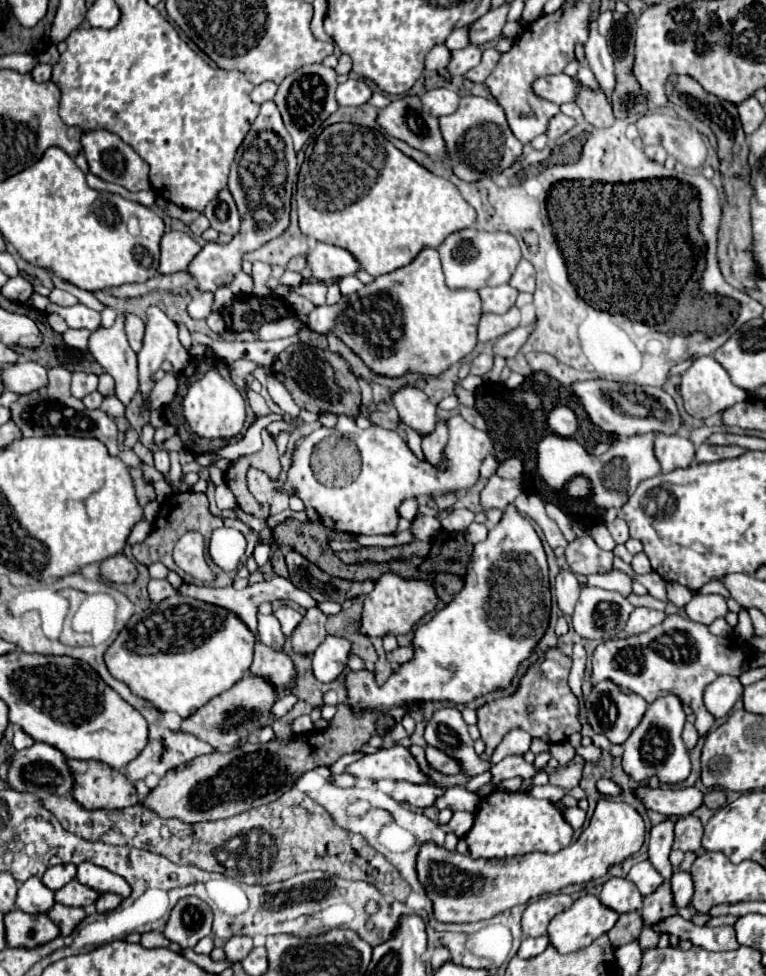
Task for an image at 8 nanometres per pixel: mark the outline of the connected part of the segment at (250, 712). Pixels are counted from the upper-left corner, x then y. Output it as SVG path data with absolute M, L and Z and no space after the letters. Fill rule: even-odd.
M248 673L244 675L244 679L240 679L240 683L236 683L236 687L224 691L224 695L218 695L216 699L212 699L212 703L206 703L204 707L200 707L200 711L186 717L180 729L196 735L198 739L210 743L212 747L234 747L246 741L248 735L258 733L262 727L274 721L272 705L278 701L278 697L280 691L276 691L272 683L260 679L258 675Z

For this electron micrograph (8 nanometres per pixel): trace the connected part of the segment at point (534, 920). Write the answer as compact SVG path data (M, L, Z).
M558 893L558 895L548 895L542 897L534 903L530 903L524 913L522 913L522 931L526 937L540 937L546 935L548 923L554 915L562 913L564 909L568 909L572 905L572 897Z

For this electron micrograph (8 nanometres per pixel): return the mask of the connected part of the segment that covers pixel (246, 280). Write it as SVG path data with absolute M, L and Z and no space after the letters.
M241 271L229 285L235 296L251 295L253 280L252 277Z

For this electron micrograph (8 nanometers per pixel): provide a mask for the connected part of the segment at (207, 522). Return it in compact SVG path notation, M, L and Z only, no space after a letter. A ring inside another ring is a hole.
M186 491L186 493L174 493L166 503L162 503L160 507L160 513L154 521L154 529L152 533L138 545L132 545L132 555L138 563L142 565L152 565L156 561L164 563L168 569L176 571L186 583L192 583L192 577L188 577L184 571L176 569L176 563L172 561L172 549L174 549L174 543L176 543L176 535L184 535L188 531L198 531L202 533L202 537L208 541L210 539L210 533L216 529L216 527L234 527L238 531L242 531L242 535L246 537L248 541L248 547L254 547L256 545L256 539L258 535L246 525L242 523L240 519L222 519L222 517L214 517L210 511L208 511L208 499L204 493L194 493L194 491Z

